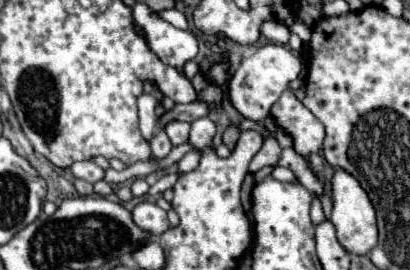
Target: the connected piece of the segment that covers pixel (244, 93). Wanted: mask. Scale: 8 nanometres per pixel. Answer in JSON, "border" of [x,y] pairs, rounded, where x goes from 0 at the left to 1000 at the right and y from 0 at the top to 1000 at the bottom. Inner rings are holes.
{"border":[[[649,163],[629,178],[629,193],[615,200],[610,215],[595,215],[571,281],[561,289],[556,304],[561,378],[595,437],[639,452],[659,422],[659,400],[683,363],[683,348],[707,319],[712,296],[727,289],[732,259],[737,259],[732,215],[722,215],[698,170]]]}

